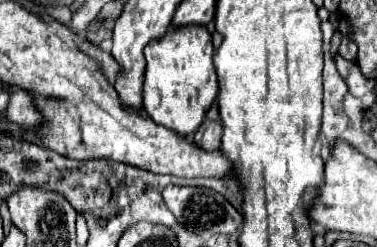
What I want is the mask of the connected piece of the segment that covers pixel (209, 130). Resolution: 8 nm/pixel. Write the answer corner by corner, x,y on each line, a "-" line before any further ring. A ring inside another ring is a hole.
205,121
199,127
199,133
195,133
193,141
203,151
217,151
221,147
221,125
215,121

